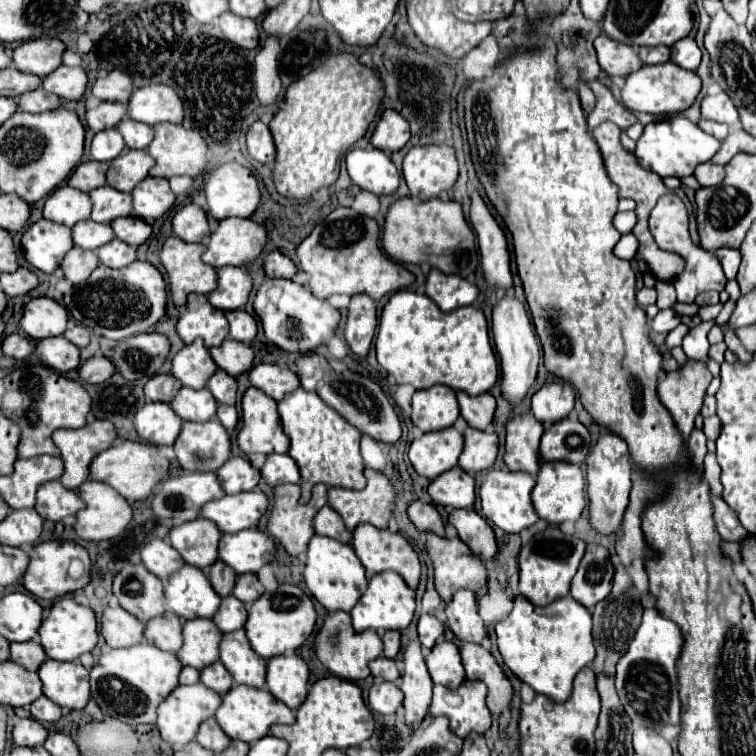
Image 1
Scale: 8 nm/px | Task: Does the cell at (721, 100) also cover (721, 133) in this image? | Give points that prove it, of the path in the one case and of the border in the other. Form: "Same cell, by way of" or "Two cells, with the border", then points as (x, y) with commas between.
Two cells, with the border (702, 118), (711, 121), (718, 121), (719, 123), (726, 123), (729, 125)

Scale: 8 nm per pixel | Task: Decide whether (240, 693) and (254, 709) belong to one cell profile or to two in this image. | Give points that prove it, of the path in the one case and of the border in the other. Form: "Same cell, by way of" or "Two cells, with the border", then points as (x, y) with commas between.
Same cell, by way of (243, 708)

